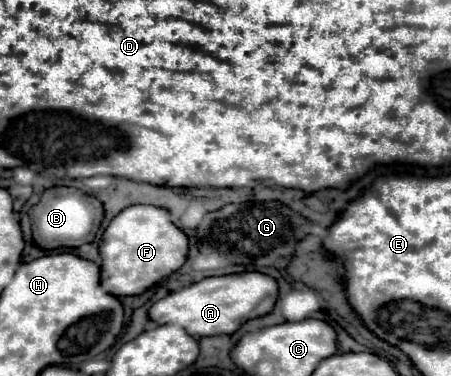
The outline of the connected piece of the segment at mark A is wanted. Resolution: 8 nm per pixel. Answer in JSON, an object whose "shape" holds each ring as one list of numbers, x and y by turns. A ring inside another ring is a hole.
{"shape":[[245,271,221,277,207,277,181,291,169,293,149,309,149,317,159,325,179,325,193,337,231,335,251,319,273,311,279,297,279,285,273,277,259,271]]}

